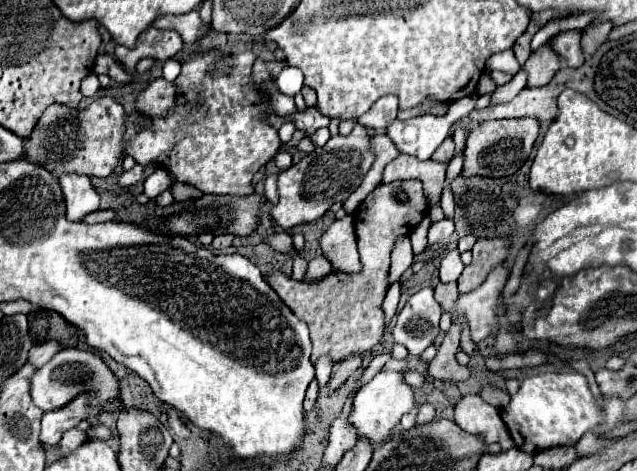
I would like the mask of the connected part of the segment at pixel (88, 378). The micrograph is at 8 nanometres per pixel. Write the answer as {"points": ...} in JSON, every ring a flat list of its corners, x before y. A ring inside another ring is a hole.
{"points":[[62,349,44,367,36,369,36,373,32,377,32,385,30,385,30,395,32,395,34,405,38,405,44,411,58,409,58,407,66,405,70,399,74,399,78,393,84,393,84,391,96,391,98,393,96,401,106,405,104,407,106,411,122,409,122,405,116,407,118,383,116,383,112,371,102,363,102,359,98,355,92,355,88,351]]}

